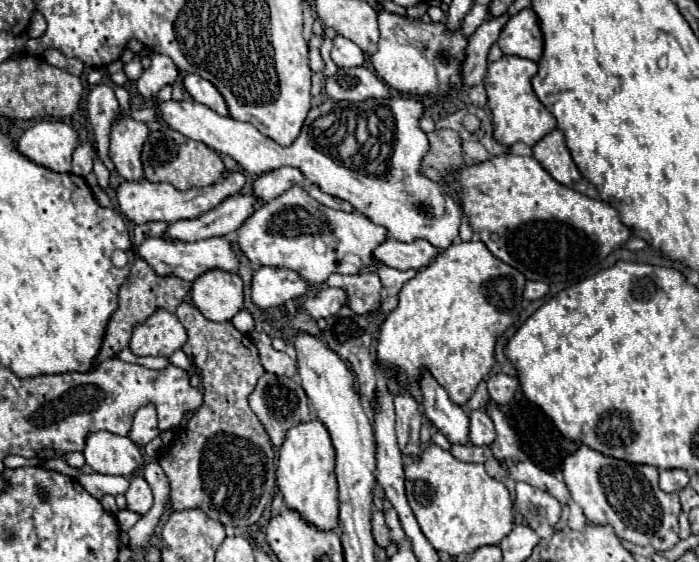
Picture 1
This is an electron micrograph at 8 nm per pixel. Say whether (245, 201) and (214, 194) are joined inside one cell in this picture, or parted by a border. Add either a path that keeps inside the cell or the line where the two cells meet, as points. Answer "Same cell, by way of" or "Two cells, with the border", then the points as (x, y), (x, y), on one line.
Two cells, with the border (168, 224), (187, 219), (198, 219), (201, 215), (206, 215), (209, 211), (215, 210), (215, 207), (218, 207), (225, 199), (247, 189)

